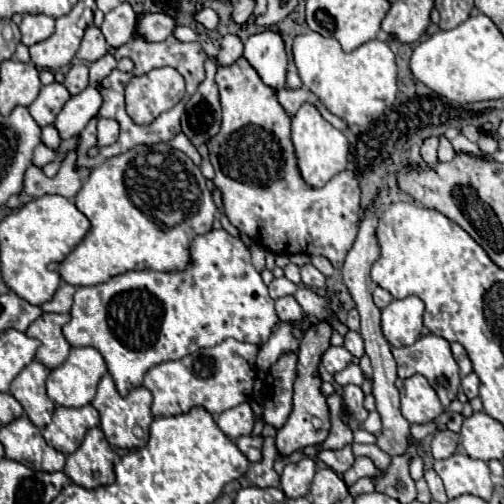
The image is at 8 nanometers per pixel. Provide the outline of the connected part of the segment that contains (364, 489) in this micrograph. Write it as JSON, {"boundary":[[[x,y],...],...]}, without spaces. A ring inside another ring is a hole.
{"boundary":[[[363,477],[363,479],[359,479],[355,485],[349,487],[349,495],[351,495],[351,497],[363,495],[363,493],[373,493],[373,491],[375,491],[375,483],[373,483],[369,477]]]}

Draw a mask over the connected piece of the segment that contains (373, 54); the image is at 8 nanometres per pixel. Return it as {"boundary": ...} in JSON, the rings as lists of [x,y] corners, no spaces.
{"boundary":[[[319,33],[297,35],[293,41],[293,59],[303,85],[313,91],[319,101],[337,117],[351,125],[367,125],[387,107],[397,95],[397,65],[395,55],[383,39],[363,43],[351,53],[345,53],[337,39],[321,37]]]}

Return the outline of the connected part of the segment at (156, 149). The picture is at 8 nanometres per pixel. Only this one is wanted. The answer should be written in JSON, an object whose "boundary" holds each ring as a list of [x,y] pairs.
{"boundary":[[[169,143],[139,145],[129,149],[127,153],[107,159],[103,165],[91,171],[89,179],[83,183],[81,191],[75,197],[75,205],[91,221],[91,231],[65,257],[65,261],[53,265],[53,269],[61,273],[63,281],[75,287],[99,285],[101,281],[109,281],[111,277],[123,275],[127,271],[187,269],[191,265],[189,243],[193,241],[193,237],[211,231],[217,213],[217,207],[211,199],[211,193],[199,167],[183,151],[179,151],[177,157],[177,151]]]}

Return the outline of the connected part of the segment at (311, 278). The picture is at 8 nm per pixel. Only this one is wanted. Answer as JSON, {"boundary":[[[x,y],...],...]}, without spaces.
{"boundary":[[[313,265],[301,267],[301,281],[305,287],[311,287],[311,289],[323,289],[325,287],[325,275],[321,271],[317,271]]]}

